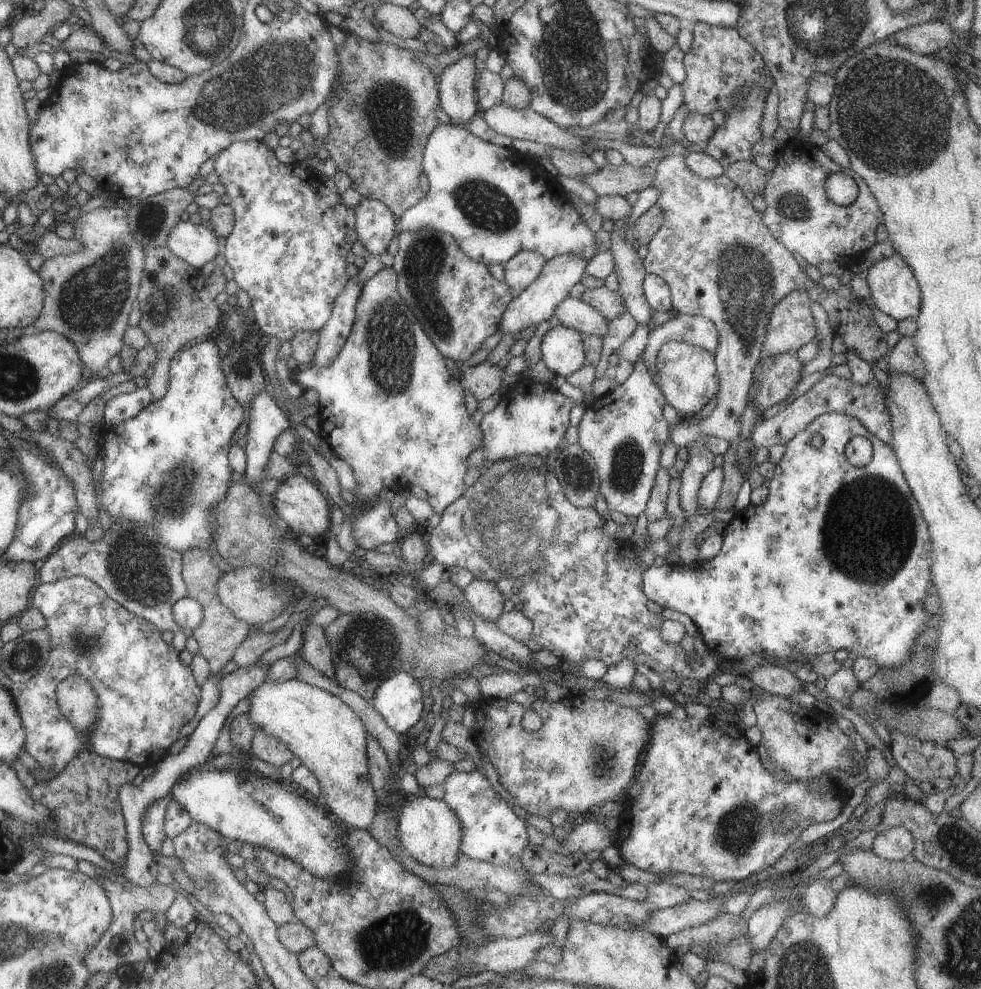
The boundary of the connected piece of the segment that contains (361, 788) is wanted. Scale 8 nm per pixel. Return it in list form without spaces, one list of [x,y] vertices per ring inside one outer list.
[[[298,678],[284,682],[266,681],[253,690],[250,698],[249,721],[256,730],[263,730],[279,738],[290,752],[301,760],[319,780],[323,792],[323,804],[350,828],[366,829],[372,824],[379,804],[371,783],[367,755],[366,727],[360,717],[337,696],[309,685]]]

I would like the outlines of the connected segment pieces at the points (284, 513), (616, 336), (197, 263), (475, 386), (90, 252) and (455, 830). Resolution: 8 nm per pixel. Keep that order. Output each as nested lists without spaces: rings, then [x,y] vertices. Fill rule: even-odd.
[[[300,472],[285,477],[285,482],[277,486],[276,492],[271,495],[271,503],[276,514],[285,522],[290,530],[298,532],[300,536],[308,534],[318,538],[323,532],[332,529],[330,508],[326,498],[322,496],[318,486],[306,479]]]
[[[627,309],[609,322],[607,336],[602,339],[602,352],[598,356],[594,381],[603,378],[608,365],[615,358],[615,350],[631,336],[637,325],[635,318]]]
[[[178,221],[166,239],[167,247],[194,268],[201,269],[221,253],[213,229],[190,221]]]
[[[486,360],[473,366],[463,363],[459,367],[463,375],[463,383],[477,401],[491,397],[498,389],[502,390],[505,374],[498,363],[495,364]]]
[[[121,203],[82,212],[72,223],[72,239],[81,244],[80,250],[61,257],[44,259],[42,262],[38,274],[44,281],[45,303],[42,314],[33,325],[38,332],[54,331],[68,337],[77,346],[83,369],[88,368],[95,377],[125,345],[123,336],[130,326],[129,314],[137,302],[145,265],[145,248],[136,240],[129,227],[126,205]]]
[[[425,794],[407,797],[400,804],[397,819],[402,847],[418,862],[436,868],[446,868],[456,862],[460,853],[463,830],[457,813],[444,799],[431,799]]]

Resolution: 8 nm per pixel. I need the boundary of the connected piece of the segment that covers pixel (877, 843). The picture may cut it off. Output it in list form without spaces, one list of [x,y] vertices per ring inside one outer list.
[[[888,827],[878,832],[871,849],[886,860],[904,861],[912,858],[915,840],[904,827]]]

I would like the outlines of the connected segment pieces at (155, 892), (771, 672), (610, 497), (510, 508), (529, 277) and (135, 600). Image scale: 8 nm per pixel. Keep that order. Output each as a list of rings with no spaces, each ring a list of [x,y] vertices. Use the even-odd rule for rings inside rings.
[[[77,860],[78,870],[97,881],[103,886],[106,894],[109,896],[109,903],[113,908],[113,919],[109,924],[108,930],[102,935],[102,938],[92,947],[92,950],[84,957],[85,965],[92,973],[98,971],[112,972],[124,966],[124,964],[133,964],[136,961],[148,961],[152,958],[149,947],[146,944],[138,943],[134,937],[132,924],[136,914],[142,910],[152,910],[154,914],[168,910],[169,906],[178,898],[179,894],[172,887],[160,884],[157,880],[147,887],[136,887],[130,882],[122,885],[116,881],[110,881],[110,878],[98,874],[96,865],[87,860]]]
[[[776,665],[756,667],[747,675],[756,686],[760,686],[770,695],[790,698],[804,687],[804,682],[796,674]]]
[[[636,362],[632,374],[613,392],[595,398],[587,407],[578,425],[580,446],[594,459],[599,479],[599,492],[604,495],[607,506],[626,516],[637,517],[645,512],[656,473],[661,467],[660,450],[669,440],[669,426],[662,410],[667,404],[664,393],[653,381],[650,371],[642,362]]]
[[[519,454],[518,457],[504,459],[504,461],[494,461],[481,476],[474,482],[472,486],[468,486],[464,494],[460,495],[458,500],[452,502],[446,507],[444,514],[439,518],[436,526],[427,530],[429,533],[427,537],[428,557],[432,561],[440,562],[448,566],[461,566],[467,568],[472,572],[476,580],[488,581],[494,583],[505,596],[506,599],[511,600],[515,609],[520,611],[524,616],[527,616],[533,622],[533,636],[532,639],[538,642],[540,646],[552,654],[558,656],[561,662],[568,661],[571,664],[577,662],[583,664],[587,660],[596,658],[602,660],[606,666],[617,665],[622,659],[630,659],[635,663],[643,663],[654,670],[662,681],[681,679],[697,679],[708,678],[712,672],[716,672],[718,668],[719,655],[710,653],[702,656],[696,651],[693,654],[687,654],[680,643],[664,642],[660,636],[660,627],[664,618],[661,615],[654,614],[648,607],[647,602],[649,598],[643,591],[643,572],[644,569],[650,565],[649,558],[641,555],[640,550],[637,549],[635,543],[631,538],[625,541],[620,541],[610,537],[602,529],[605,519],[596,511],[596,507],[576,508],[570,504],[568,497],[564,496],[564,487],[557,480],[556,474],[553,470],[545,465],[546,458],[536,457],[533,454]],[[630,639],[636,640],[636,646],[630,646]]]
[[[531,250],[518,251],[504,265],[504,282],[515,294],[519,294],[540,276],[546,261],[540,253]]]
[[[112,518],[110,529],[101,539],[87,539],[83,534],[76,533],[50,556],[37,565],[38,581],[53,583],[60,579],[83,576],[93,580],[112,600],[121,604],[128,612],[151,622],[158,630],[171,630],[173,633],[184,630],[173,615],[176,602],[189,596],[187,584],[183,577],[183,556],[177,550],[165,545],[159,539],[155,526],[148,523],[137,523],[129,518]]]

